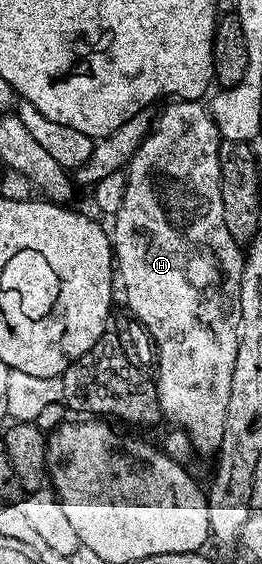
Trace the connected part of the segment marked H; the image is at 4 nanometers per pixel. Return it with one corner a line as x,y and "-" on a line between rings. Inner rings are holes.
177,99
164,113
157,115
151,132
141,142
141,146
126,165
124,181
124,197
118,206
114,219
110,224
110,239
114,249
114,268
118,280
124,283
124,300
128,308
140,319
140,324
152,335
156,343
156,376
154,383
160,399
163,419
177,424
188,435
188,440
209,458
215,457
220,450
222,434
226,430
226,406
230,406
230,378
234,378
234,358
238,354
238,322
240,321
240,283
242,282
242,266
244,252
241,245
230,238
230,230
226,230
226,214
222,206
222,190
220,189
220,145
222,137
214,122
211,111
203,108
200,100

